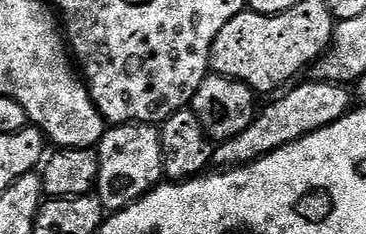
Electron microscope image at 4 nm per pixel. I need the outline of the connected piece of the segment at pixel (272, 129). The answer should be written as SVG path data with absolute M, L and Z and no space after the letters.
M312 79L302 85L294 84L286 88L280 95L274 96L269 106L262 108L257 117L247 127L247 131L239 131L235 139L220 142L213 150L212 164L222 170L246 165L279 147L289 145L300 137L319 131L350 112L348 88L337 85L334 81Z

